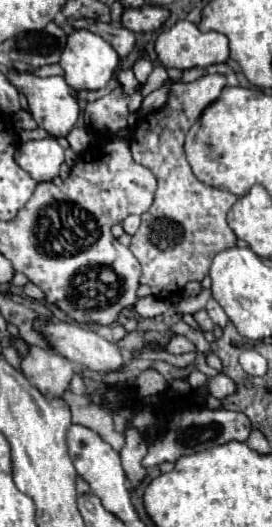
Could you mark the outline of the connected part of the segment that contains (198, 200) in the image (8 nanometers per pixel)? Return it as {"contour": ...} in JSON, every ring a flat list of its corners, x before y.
{"contour":[[219,73,203,75,193,83,171,83,167,103,143,117,131,139,133,159,155,175,157,191,153,205,141,215,141,227,133,235,129,249,133,247,133,255,143,267,141,283,149,285,153,295,161,299,177,295,189,281,203,281,209,273,211,259,237,241,225,219,237,197,197,181,183,153,185,131,189,131,203,109,219,97,225,83,225,75]]}

